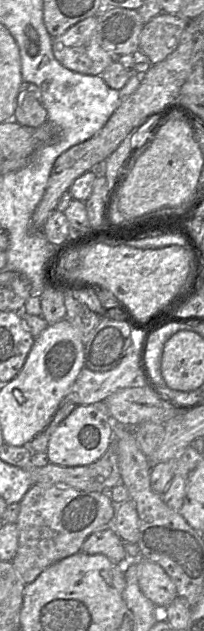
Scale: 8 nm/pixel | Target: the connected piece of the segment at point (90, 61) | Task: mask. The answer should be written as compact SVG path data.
M97 16L80 21L61 36L53 38L52 50L55 59L63 67L83 75L99 76L118 58L108 53L99 43Z

